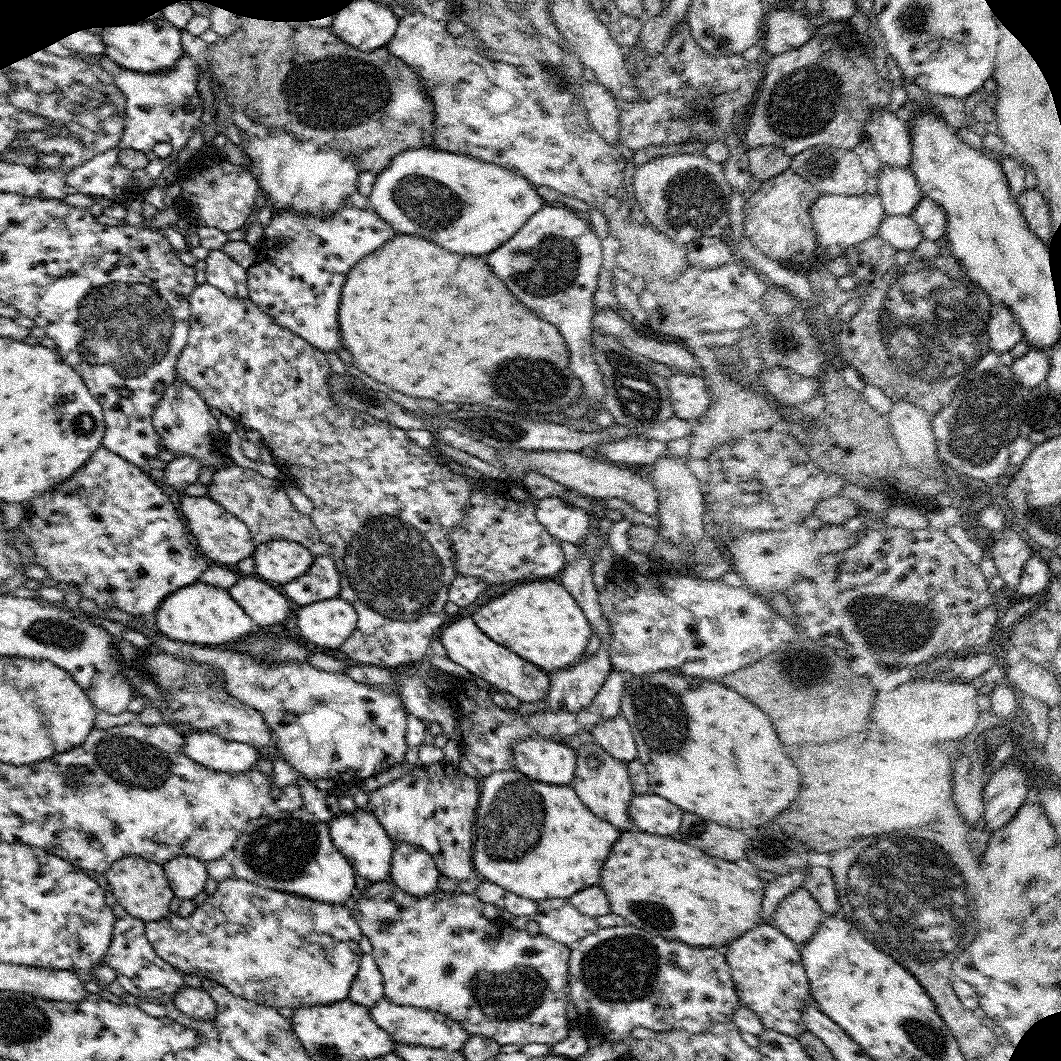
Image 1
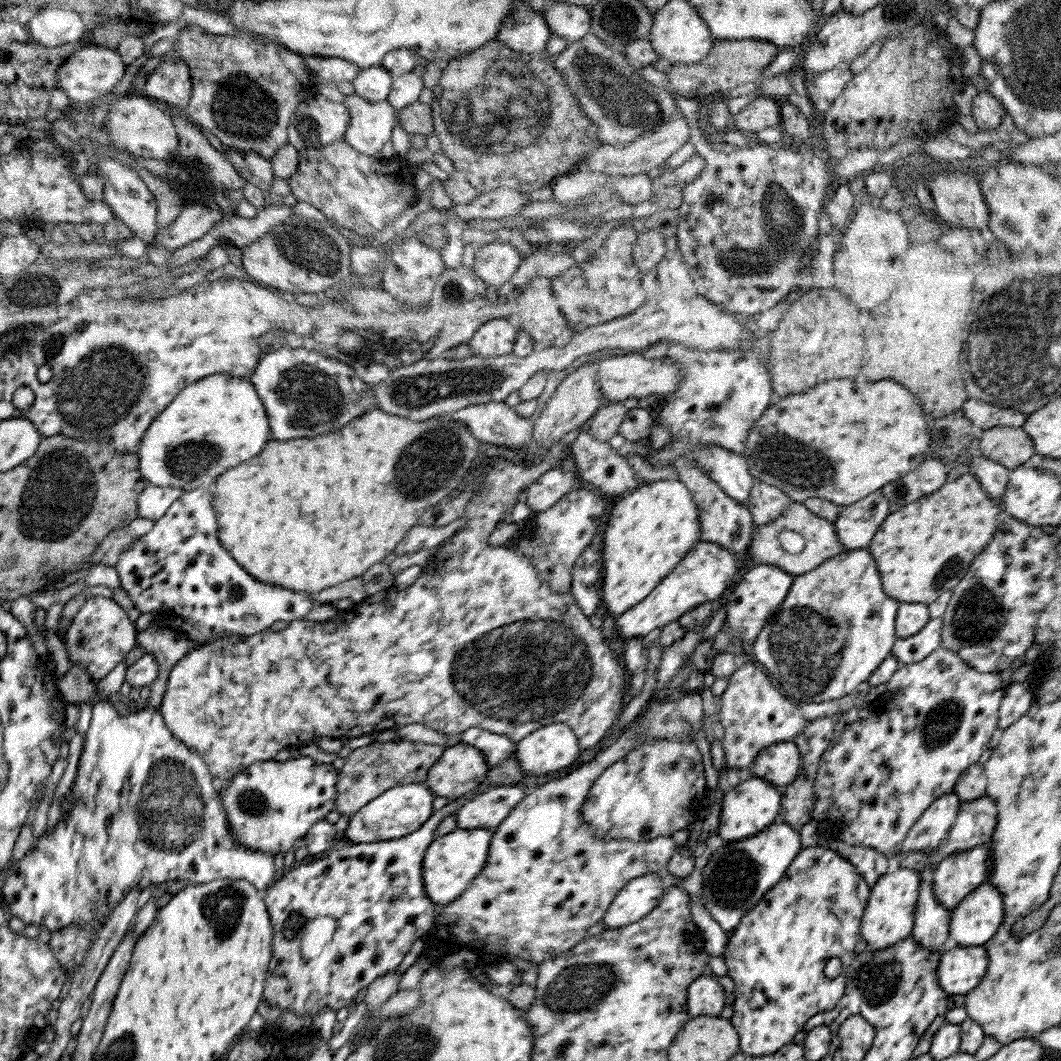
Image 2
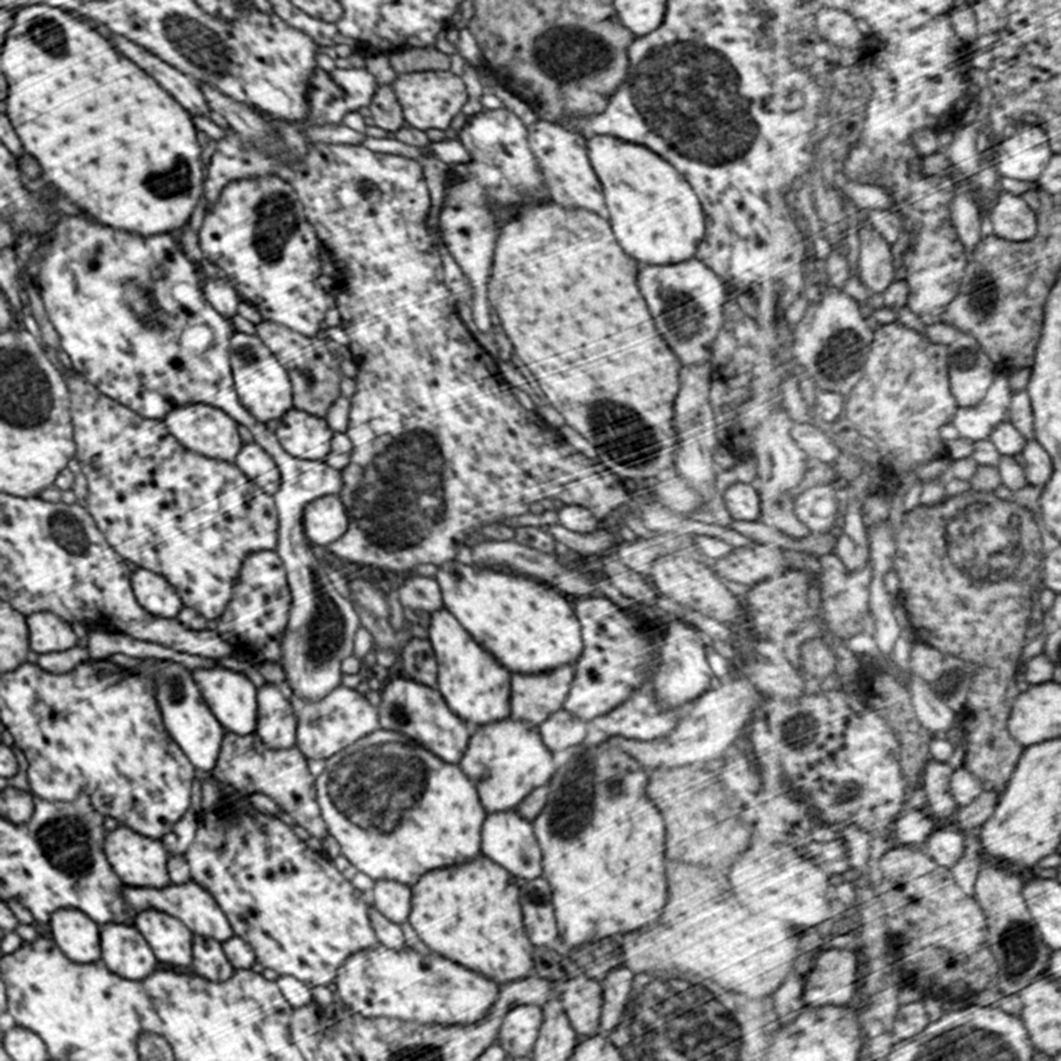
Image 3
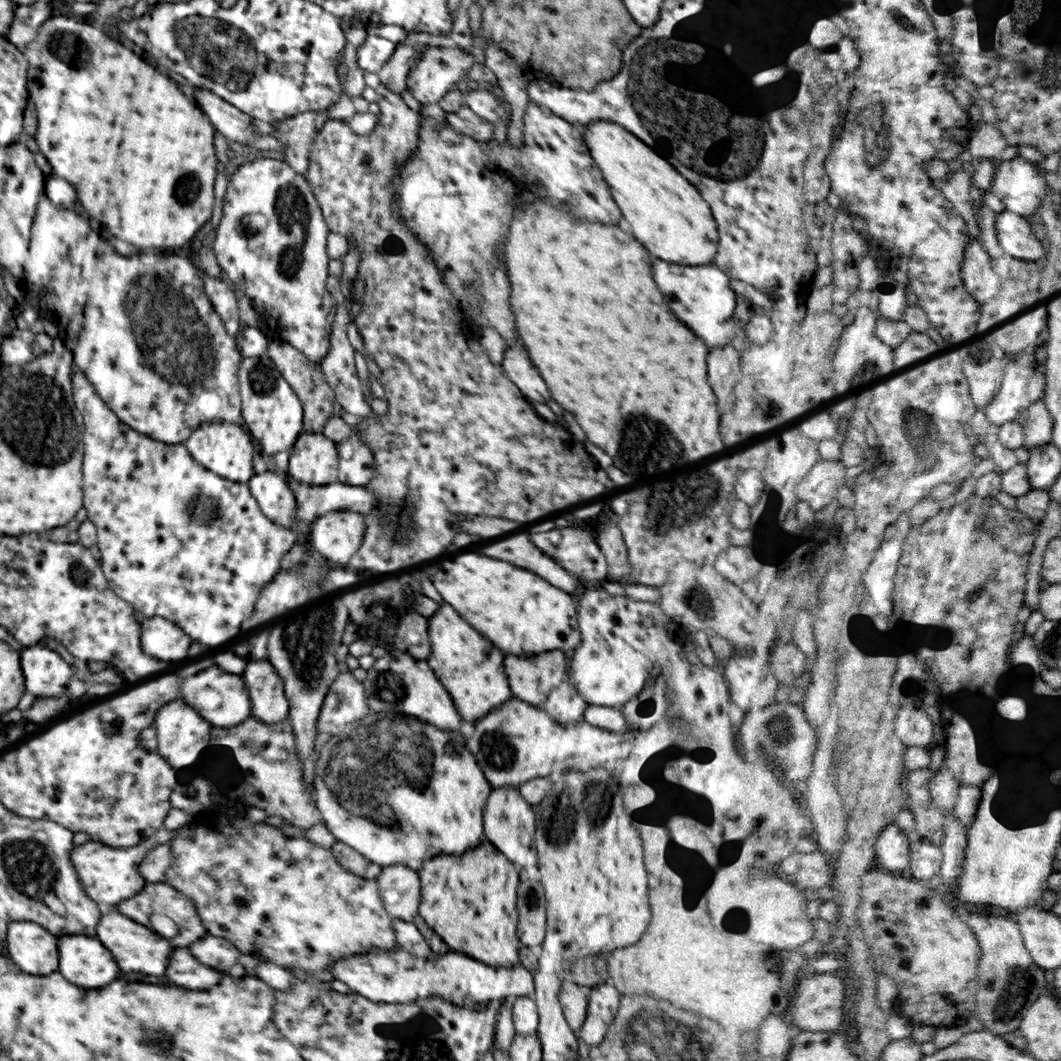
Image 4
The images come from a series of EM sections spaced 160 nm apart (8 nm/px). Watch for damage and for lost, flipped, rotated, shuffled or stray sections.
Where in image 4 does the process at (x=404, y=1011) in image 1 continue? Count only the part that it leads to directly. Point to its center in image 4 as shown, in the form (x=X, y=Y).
(x=158, y=898)

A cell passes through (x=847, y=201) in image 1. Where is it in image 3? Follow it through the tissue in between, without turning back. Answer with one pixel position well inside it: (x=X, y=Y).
(x=977, y=423)

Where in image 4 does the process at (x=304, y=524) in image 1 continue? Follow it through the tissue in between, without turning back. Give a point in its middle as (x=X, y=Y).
(x=319, y=403)

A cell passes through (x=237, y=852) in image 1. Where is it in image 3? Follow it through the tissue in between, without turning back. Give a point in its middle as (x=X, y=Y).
(x=187, y=718)

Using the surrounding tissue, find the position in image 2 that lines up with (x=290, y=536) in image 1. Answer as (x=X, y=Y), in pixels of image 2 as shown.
(x=431, y=756)

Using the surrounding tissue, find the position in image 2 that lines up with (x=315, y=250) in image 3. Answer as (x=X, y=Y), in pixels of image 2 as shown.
(x=269, y=759)

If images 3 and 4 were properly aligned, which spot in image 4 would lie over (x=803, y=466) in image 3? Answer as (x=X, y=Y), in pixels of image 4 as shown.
(x=811, y=450)

